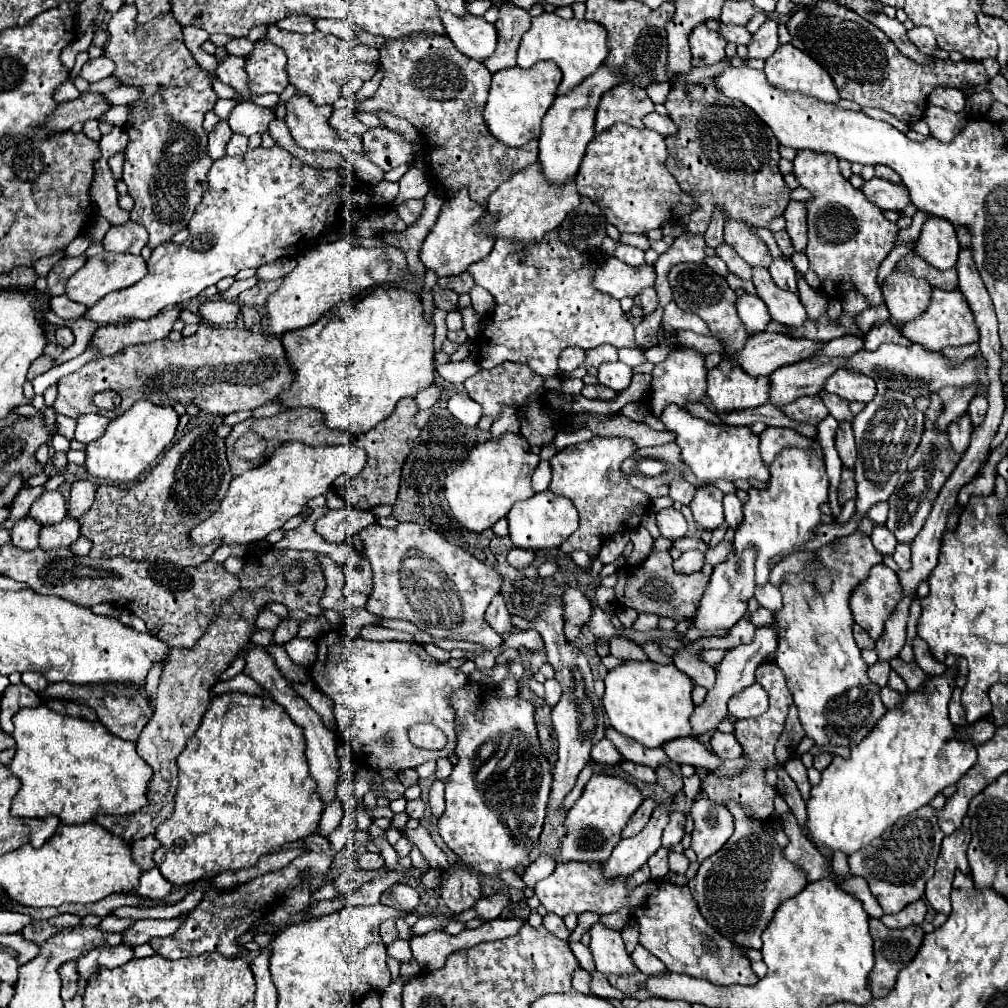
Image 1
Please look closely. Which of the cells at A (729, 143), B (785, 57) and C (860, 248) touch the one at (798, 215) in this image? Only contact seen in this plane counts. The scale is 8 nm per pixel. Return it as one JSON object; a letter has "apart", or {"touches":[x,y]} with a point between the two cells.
{"A":{"touches":[786,207]},"B":"apart","C":{"touches":[806,226]}}

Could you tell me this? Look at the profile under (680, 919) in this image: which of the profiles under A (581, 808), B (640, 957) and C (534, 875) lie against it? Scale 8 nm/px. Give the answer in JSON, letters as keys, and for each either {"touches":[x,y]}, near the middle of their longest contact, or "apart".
{"A":{"touches":[580,861]},"B":{"touches":[655,956]},"C":{"touches":[547,876]}}

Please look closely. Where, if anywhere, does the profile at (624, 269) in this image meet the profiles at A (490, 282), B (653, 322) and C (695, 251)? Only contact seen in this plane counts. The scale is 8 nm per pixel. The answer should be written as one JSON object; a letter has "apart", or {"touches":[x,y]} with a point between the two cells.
{"A":{"touches":[598,289]},"B":"apart","C":{"touches":[655,275]}}

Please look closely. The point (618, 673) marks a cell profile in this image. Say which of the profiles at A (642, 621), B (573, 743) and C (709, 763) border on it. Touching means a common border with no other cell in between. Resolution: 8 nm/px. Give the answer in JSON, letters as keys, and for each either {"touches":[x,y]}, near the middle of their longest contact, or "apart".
{"A":"apart","B":{"touches":[604,712]},"C":{"touches":[674,739]}}

